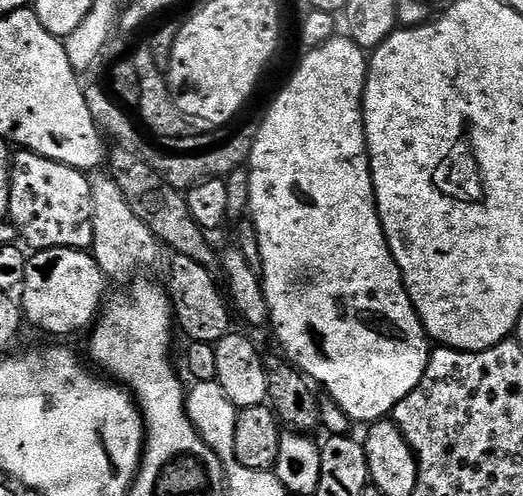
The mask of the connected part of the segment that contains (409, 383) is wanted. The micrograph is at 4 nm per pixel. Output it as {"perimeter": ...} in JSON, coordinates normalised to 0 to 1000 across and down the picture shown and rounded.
{"perimeter":[[[648,69],[642,71],[639,81],[621,85],[621,93],[612,97],[593,99],[585,107],[587,115],[572,129],[572,139],[556,153],[556,163],[535,181],[526,194],[526,204],[518,210],[518,220],[503,234],[503,252],[497,248],[493,252],[488,284],[484,286],[484,302],[480,304],[480,319],[476,325],[476,399],[480,401],[476,413],[476,435],[488,450],[491,480],[526,480],[526,492],[530,492],[530,504],[556,524],[556,536],[549,544],[549,532],[541,532],[537,524],[499,524],[499,536],[503,538],[503,550],[499,563],[503,567],[503,591],[507,593],[507,609],[511,611],[511,635],[514,639],[514,661],[526,667],[526,677],[533,683],[533,694],[541,704],[537,704],[539,716],[547,724],[554,726],[589,766],[600,770],[612,784],[614,780],[625,788],[623,796],[631,804],[641,808],[641,817],[654,827],[663,841],[669,843],[681,857],[694,855],[692,859],[707,859],[721,847],[730,847],[734,843],[746,841],[753,833],[755,821],[771,808],[778,796],[792,786],[792,782],[801,776],[805,762],[813,754],[816,744],[816,732],[824,720],[828,708],[826,688],[820,683],[816,667],[809,661],[807,649],[801,645],[801,635],[797,625],[790,617],[790,609],[782,601],[778,591],[778,579],[771,573],[771,554],[767,544],[759,536],[759,528],[751,520],[748,510],[748,498],[740,494],[740,482],[736,480],[736,464],[732,462],[732,450],[725,438],[725,419],[717,413],[717,377],[713,375],[713,359],[709,357],[709,321],[702,317],[702,272],[694,260],[694,183],[702,171],[702,139],[706,135],[704,115],[698,111],[696,99],[685,97],[679,87],[673,85],[669,77],[662,71]]]}

